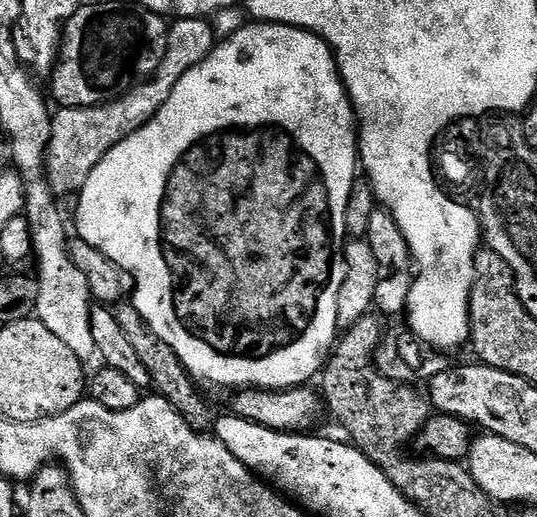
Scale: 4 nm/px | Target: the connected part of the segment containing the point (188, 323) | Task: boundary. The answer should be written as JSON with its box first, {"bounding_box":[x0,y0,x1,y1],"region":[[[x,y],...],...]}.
{"bounding_box":[76,23,360,391],"region":[[[250,23],[247,24],[246,28],[236,31],[236,35],[219,40],[215,44],[214,50],[200,63],[196,63],[196,67],[192,67],[186,72],[180,79],[180,83],[176,83],[168,103],[164,103],[164,107],[160,107],[158,114],[143,129],[128,135],[120,143],[116,143],[116,147],[112,147],[112,151],[108,151],[108,155],[104,155],[104,159],[100,159],[100,163],[96,163],[92,175],[88,175],[88,183],[84,183],[81,193],[77,194],[76,197],[76,201],[78,201],[77,236],[94,249],[99,249],[109,261],[118,266],[123,274],[130,273],[131,279],[134,280],[132,304],[136,307],[136,311],[140,311],[144,323],[148,323],[148,327],[152,327],[152,331],[156,331],[156,335],[160,335],[160,339],[164,339],[164,343],[168,343],[168,347],[172,347],[172,351],[176,351],[180,363],[187,373],[194,378],[195,382],[203,383],[202,381],[207,381],[210,385],[219,385],[222,389],[230,389],[229,391],[241,391],[243,389],[273,389],[275,391],[279,389],[297,389],[310,383],[313,377],[315,380],[319,376],[320,370],[323,368],[328,354],[333,350],[336,338],[340,333],[338,320],[336,319],[338,287],[334,280],[336,270],[339,268],[342,259],[342,250],[345,249],[348,240],[346,232],[348,195],[352,191],[356,180],[354,172],[359,172],[359,169],[360,158],[358,156],[358,135],[356,132],[354,106],[350,104],[350,95],[347,93],[345,85],[342,84],[342,75],[338,71],[337,61],[334,60],[334,50],[318,34],[311,33],[309,29],[298,29],[294,25]]]}

